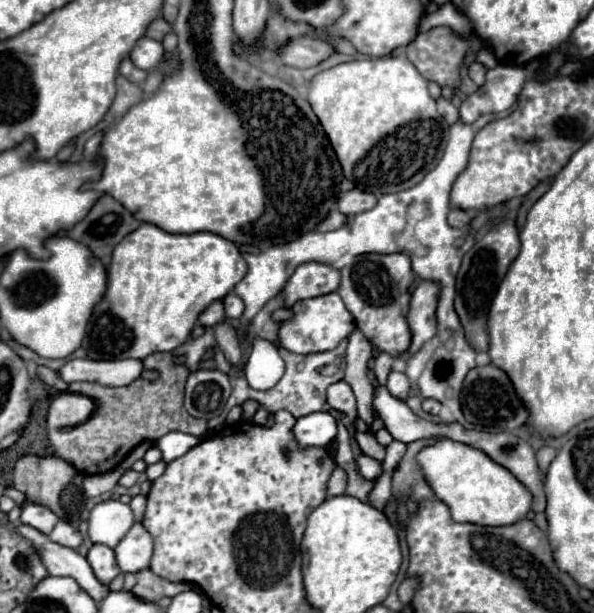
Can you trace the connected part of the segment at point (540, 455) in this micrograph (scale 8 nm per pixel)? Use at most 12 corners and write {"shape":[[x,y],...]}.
{"shape":[[542,446],[536,452],[540,470],[550,466],[550,460],[556,456],[552,446]]}

